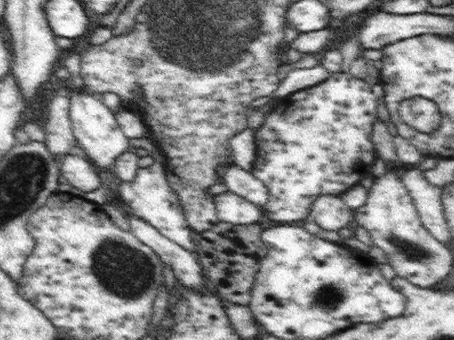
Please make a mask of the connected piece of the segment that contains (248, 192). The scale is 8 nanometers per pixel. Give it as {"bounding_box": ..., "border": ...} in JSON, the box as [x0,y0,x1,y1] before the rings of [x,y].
{"bounding_box":[220,162,270,208],"border":[[[229,162],[222,166],[220,177],[220,183],[224,184],[228,191],[243,197],[258,207],[264,208],[267,205],[267,201],[270,199],[269,191],[259,179],[255,178],[253,172],[241,169]]]}

